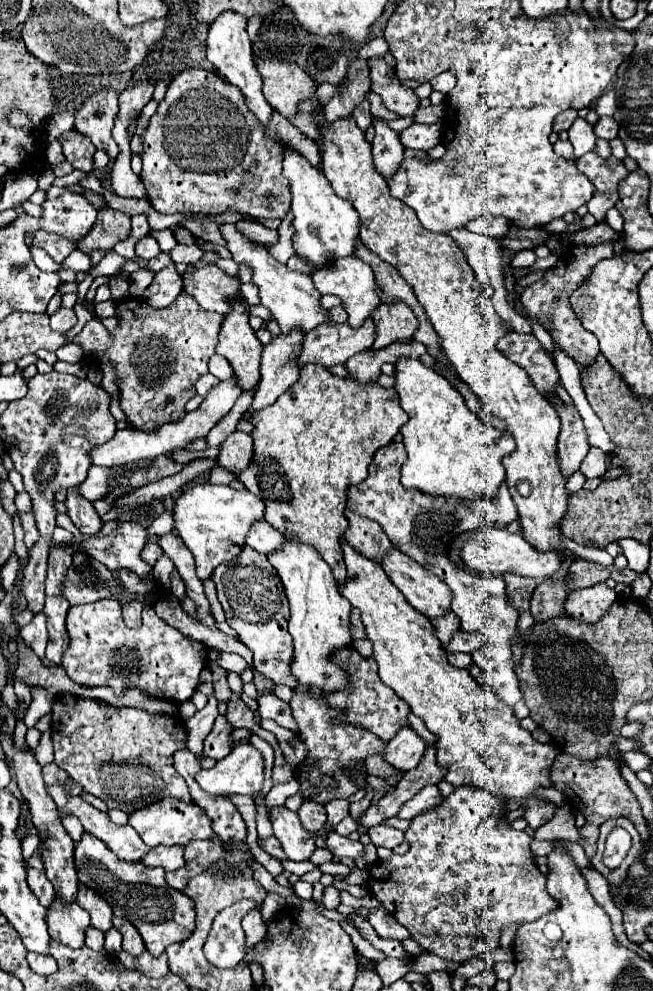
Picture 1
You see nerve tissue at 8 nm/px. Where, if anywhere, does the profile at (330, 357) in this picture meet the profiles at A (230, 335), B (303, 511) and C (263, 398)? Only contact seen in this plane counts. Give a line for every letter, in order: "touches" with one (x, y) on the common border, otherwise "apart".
A: apart
B: touches (314, 363)
C: touches (299, 353)

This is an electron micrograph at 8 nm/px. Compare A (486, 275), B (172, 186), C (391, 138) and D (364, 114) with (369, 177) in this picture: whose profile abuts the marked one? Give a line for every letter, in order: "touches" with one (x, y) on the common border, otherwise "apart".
A: touches (466, 258)
B: touches (320, 153)
C: touches (373, 162)
D: touches (357, 124)

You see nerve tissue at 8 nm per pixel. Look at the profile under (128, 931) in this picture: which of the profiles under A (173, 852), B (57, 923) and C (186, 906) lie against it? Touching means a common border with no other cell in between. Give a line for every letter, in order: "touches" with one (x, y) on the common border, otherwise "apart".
A: apart
B: apart
C: touches (135, 927)

